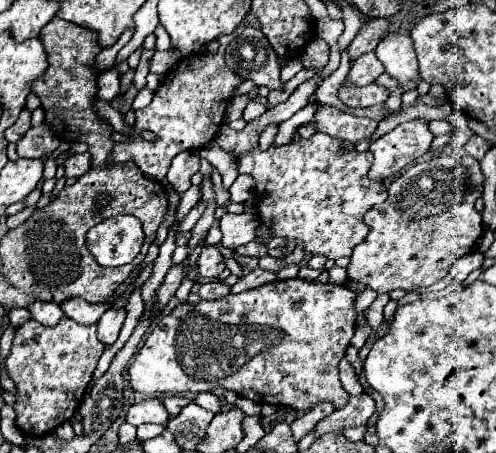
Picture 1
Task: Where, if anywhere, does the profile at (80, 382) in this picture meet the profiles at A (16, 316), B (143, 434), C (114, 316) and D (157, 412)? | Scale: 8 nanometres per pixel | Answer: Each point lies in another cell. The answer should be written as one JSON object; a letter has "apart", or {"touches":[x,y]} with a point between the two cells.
{"A":{"touches":[24,322]},"B":"apart","C":{"touches":[98,338]},"D":"apart"}

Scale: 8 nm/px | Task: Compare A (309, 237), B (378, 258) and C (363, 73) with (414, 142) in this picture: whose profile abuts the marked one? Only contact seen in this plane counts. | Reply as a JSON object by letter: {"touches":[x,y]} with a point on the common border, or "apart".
{"A":{"touches":[371,167]},"B":{"touches":[403,169]},"C":"apart"}

